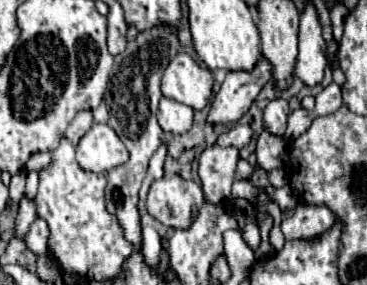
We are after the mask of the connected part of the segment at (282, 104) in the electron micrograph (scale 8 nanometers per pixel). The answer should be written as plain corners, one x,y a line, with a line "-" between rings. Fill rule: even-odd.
284,99
270,101
268,107
264,109
264,129
266,129
270,135
284,137
288,115
290,115
288,101
284,101

